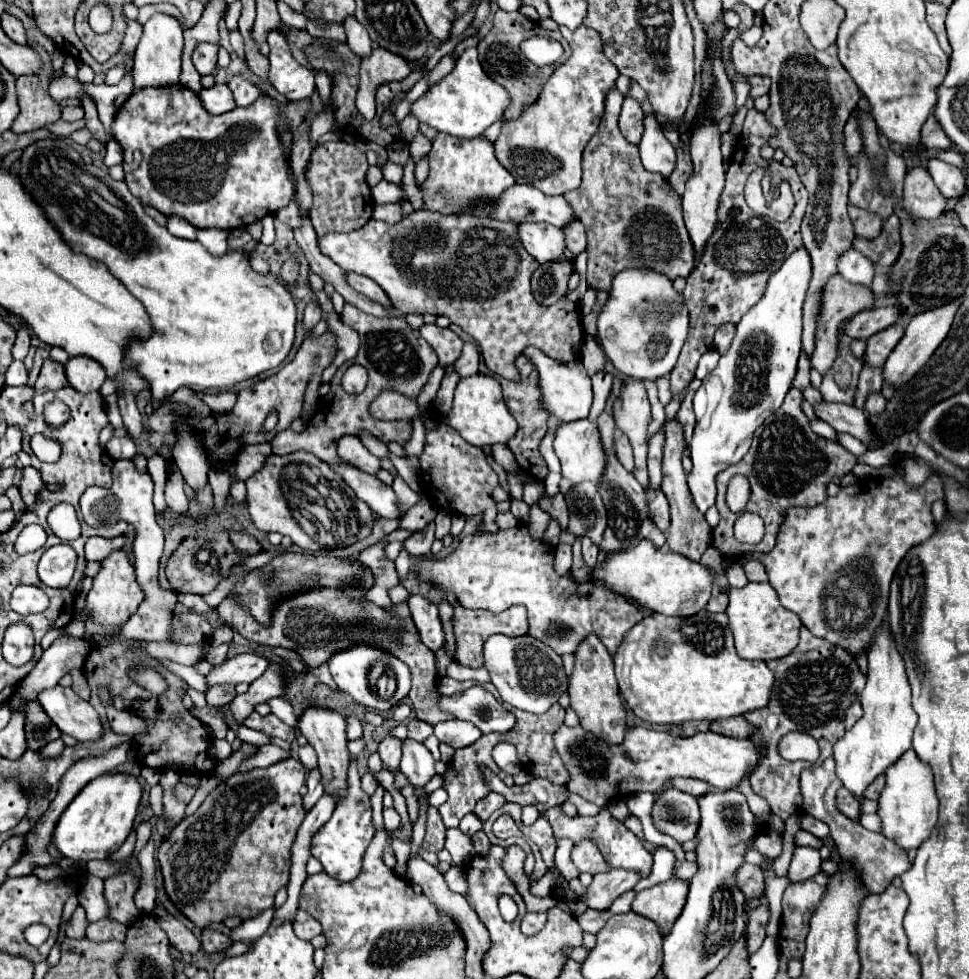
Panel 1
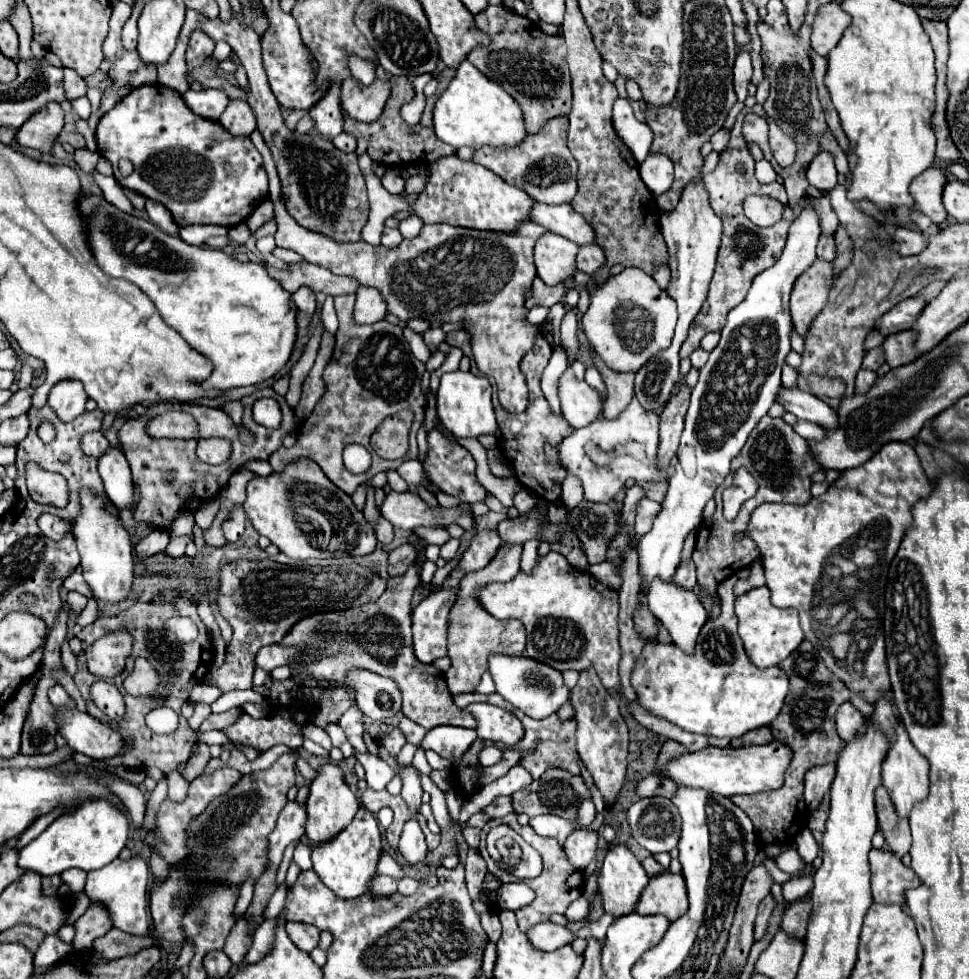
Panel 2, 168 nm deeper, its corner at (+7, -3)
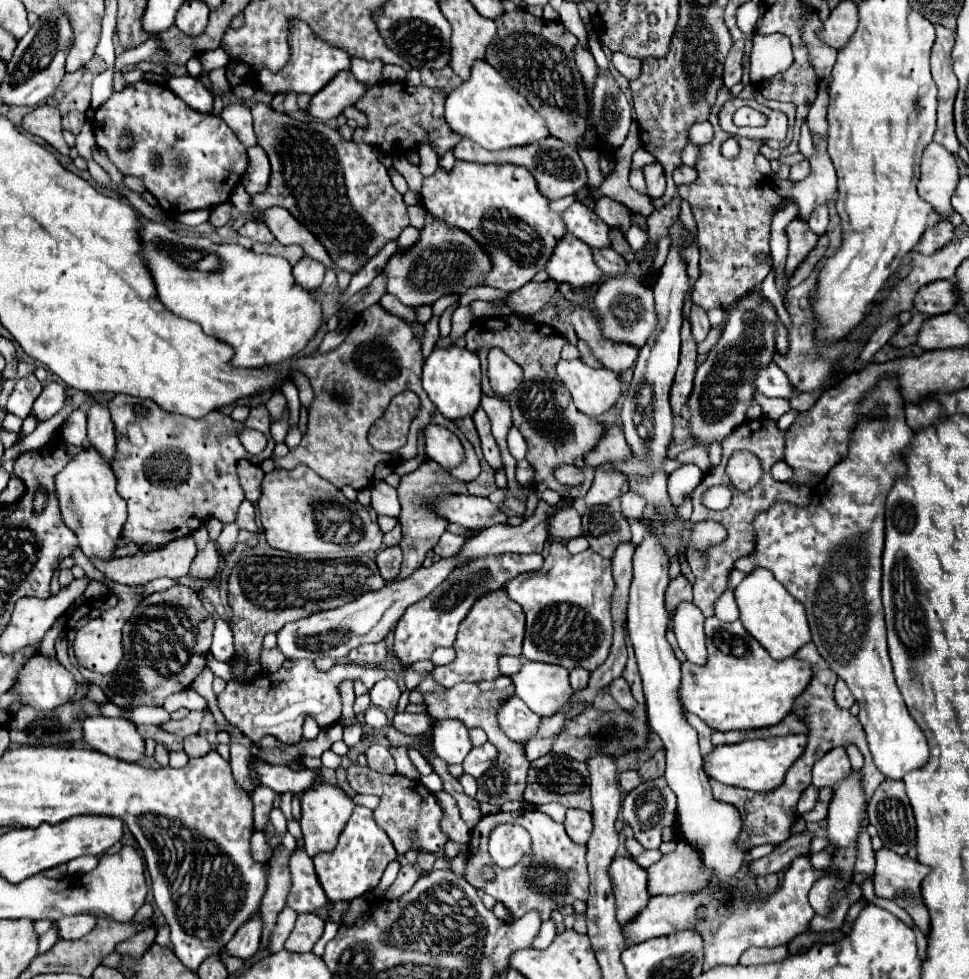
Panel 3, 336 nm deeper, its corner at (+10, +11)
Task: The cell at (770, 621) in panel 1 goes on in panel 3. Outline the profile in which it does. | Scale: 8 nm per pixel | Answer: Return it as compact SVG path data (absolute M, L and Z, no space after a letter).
M755 569L751 575L747 575L735 589L735 599L741 611L741 623L743 627L769 651L769 655L777 661L793 657L801 645L807 645L811 641L807 617L803 605L789 595L789 591L775 581L773 573L767 569Z

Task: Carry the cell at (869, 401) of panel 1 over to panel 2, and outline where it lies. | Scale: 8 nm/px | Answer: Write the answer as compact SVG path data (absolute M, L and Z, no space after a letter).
M860 369L858 375L856 375L856 393L858 393L858 395L868 393L874 381L876 381L876 373L872 373L872 371L868 371L868 369Z

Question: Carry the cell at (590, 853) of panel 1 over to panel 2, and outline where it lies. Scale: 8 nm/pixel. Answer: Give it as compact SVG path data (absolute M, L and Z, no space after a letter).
M592 829L572 831L564 843L564 851L568 855L568 861L576 869L586 869L592 863L592 859L596 857L596 843L598 843L596 831L592 831Z

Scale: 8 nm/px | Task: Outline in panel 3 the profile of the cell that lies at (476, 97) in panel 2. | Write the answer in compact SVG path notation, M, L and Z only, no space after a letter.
M477 61L471 71L471 79L463 81L457 89L447 95L445 119L449 127L461 137L479 143L487 151L501 151L509 147L523 147L533 141L549 137L545 119L521 97L491 65Z

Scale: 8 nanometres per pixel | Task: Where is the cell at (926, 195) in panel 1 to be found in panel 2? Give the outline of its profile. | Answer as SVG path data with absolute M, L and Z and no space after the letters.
M930 167L920 173L910 183L910 193L914 197L914 207L928 215L936 225L942 225L948 217L942 205L942 187L948 181L946 171L938 167Z

